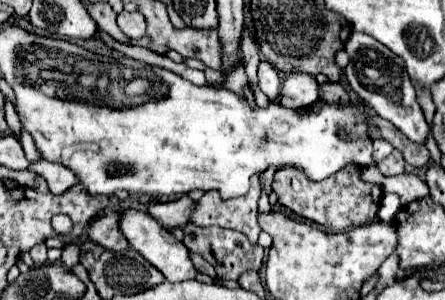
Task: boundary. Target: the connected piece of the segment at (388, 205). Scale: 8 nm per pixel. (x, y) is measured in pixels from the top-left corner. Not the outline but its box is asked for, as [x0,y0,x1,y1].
[378,194,402,222]

